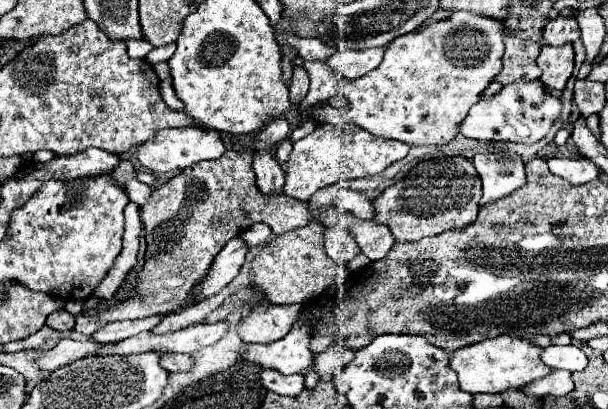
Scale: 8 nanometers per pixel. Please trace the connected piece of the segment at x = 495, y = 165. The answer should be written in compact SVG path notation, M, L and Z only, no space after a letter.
M509 149L493 153L477 153L473 157L473 165L483 181L481 205L511 195L513 191L521 189L527 179L523 159Z

